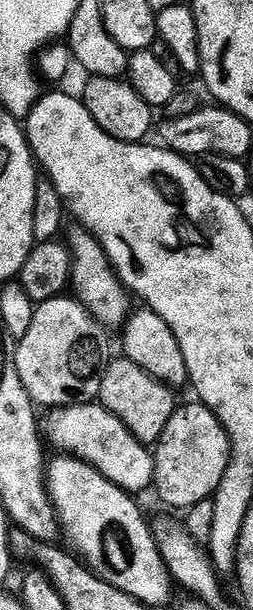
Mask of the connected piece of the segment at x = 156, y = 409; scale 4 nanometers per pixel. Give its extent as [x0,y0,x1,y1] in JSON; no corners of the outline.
[98,356,176,448]

